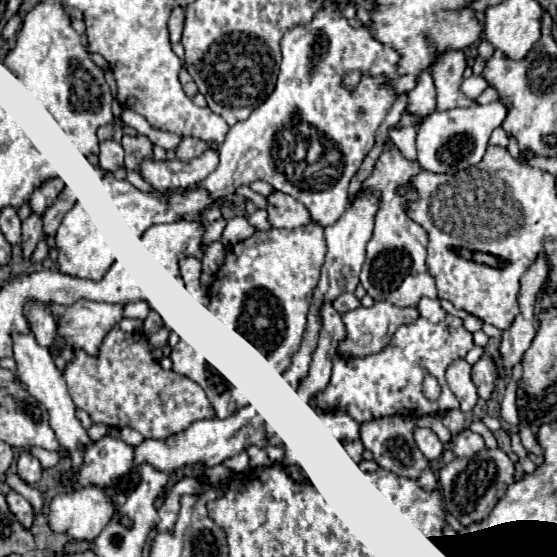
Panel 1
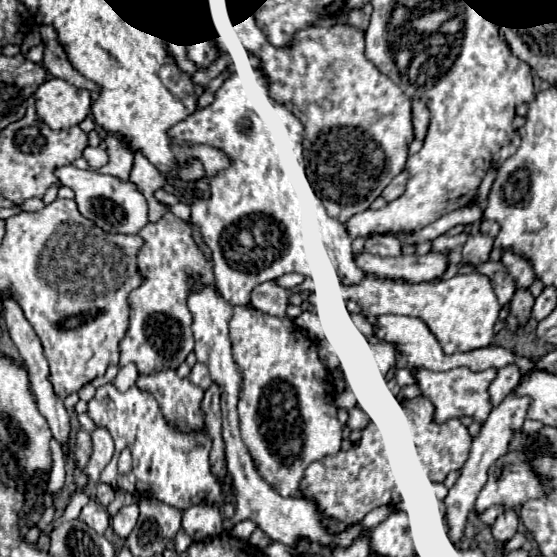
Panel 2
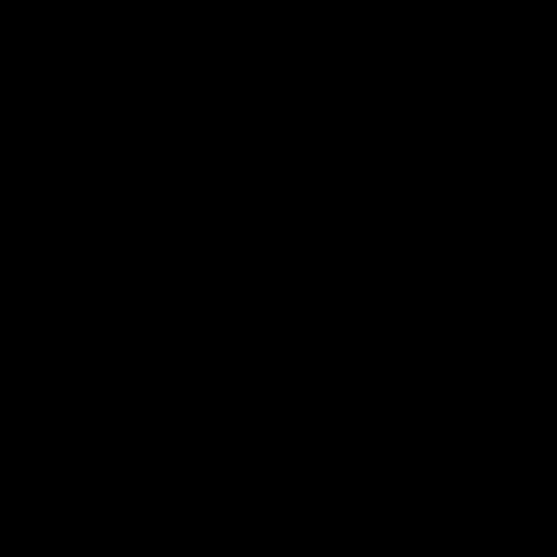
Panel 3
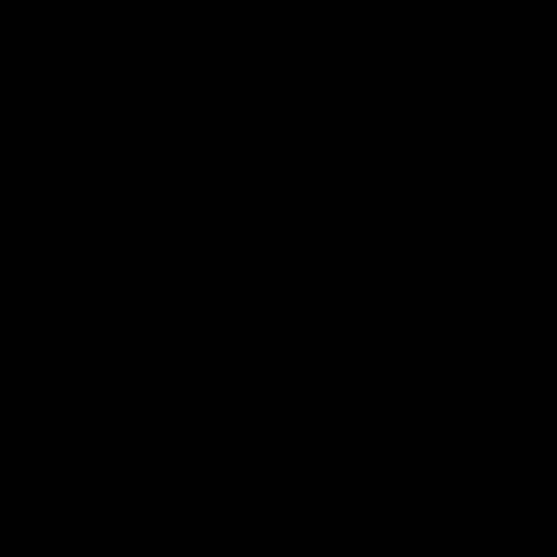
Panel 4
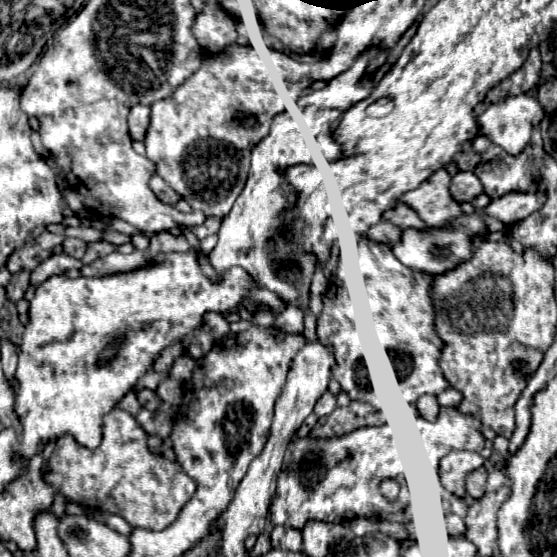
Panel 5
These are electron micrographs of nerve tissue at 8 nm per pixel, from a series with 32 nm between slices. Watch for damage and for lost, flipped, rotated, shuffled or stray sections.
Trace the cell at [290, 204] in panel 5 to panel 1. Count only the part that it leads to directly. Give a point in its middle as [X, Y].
[315, 60]

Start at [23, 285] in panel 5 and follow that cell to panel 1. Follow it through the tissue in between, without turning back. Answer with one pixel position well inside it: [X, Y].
[32, 228]

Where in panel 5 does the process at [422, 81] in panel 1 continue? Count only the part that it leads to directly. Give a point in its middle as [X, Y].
[404, 218]

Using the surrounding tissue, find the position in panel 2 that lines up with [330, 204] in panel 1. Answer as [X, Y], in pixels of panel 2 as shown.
[229, 281]

